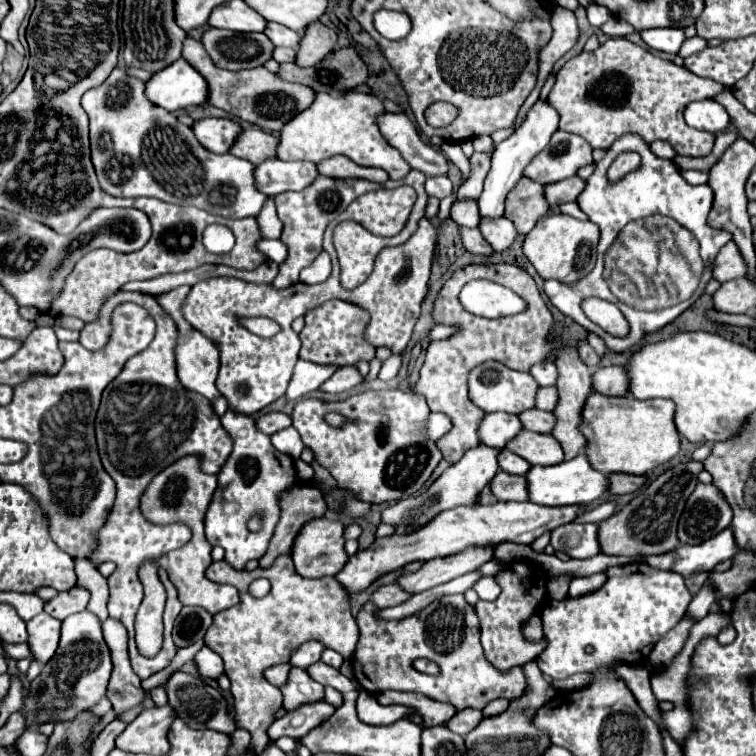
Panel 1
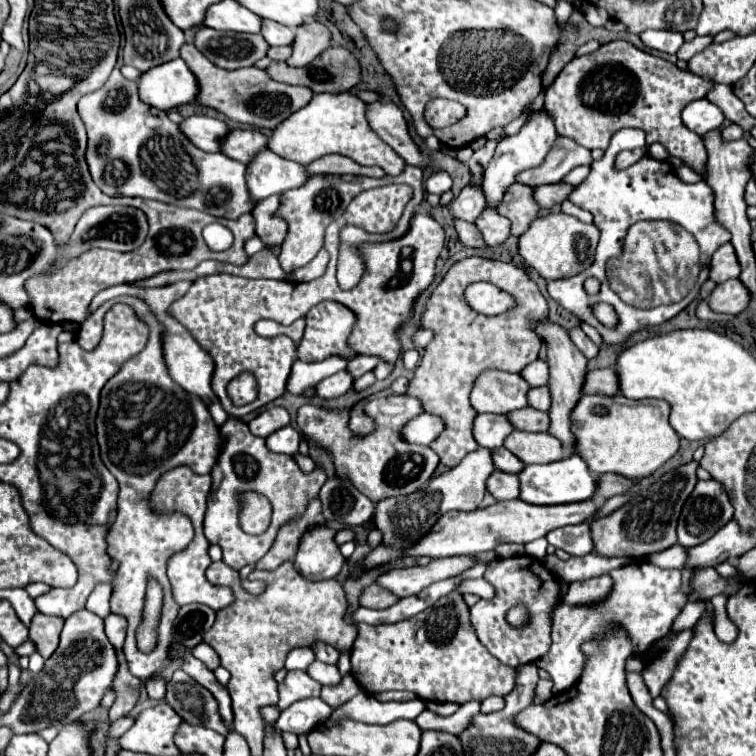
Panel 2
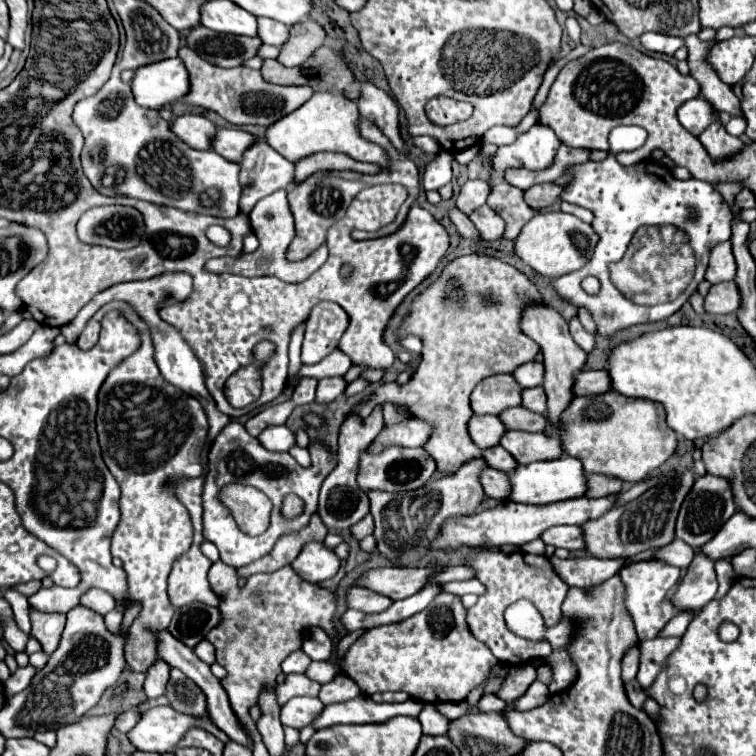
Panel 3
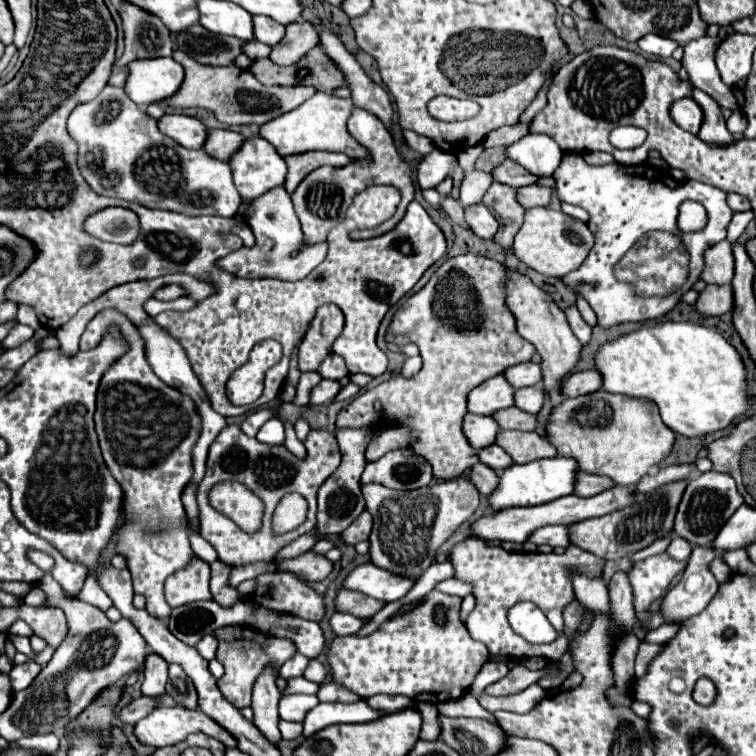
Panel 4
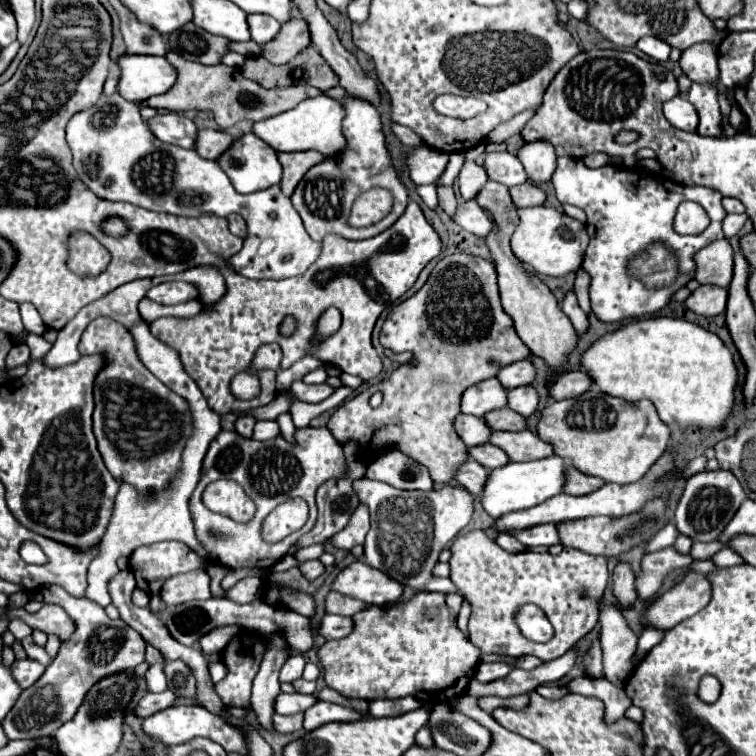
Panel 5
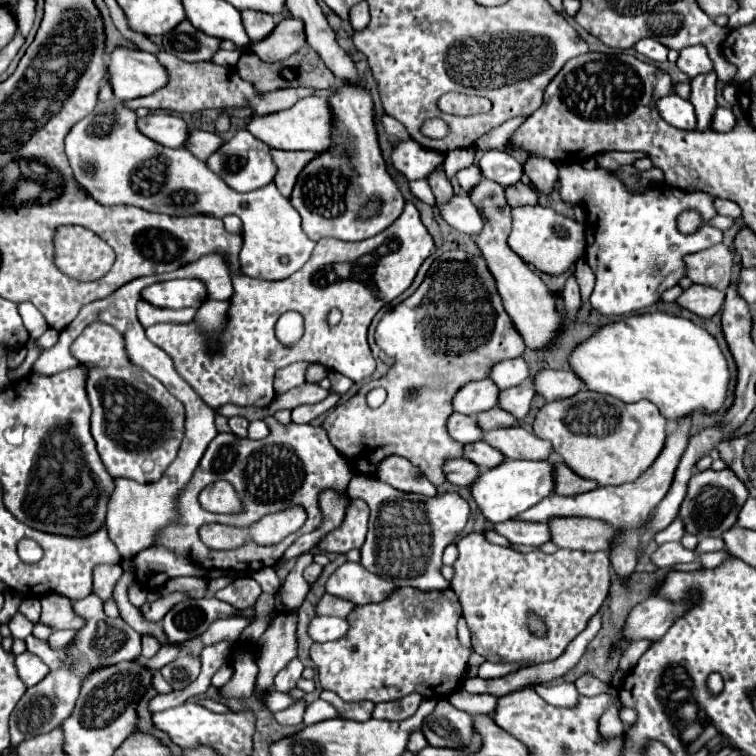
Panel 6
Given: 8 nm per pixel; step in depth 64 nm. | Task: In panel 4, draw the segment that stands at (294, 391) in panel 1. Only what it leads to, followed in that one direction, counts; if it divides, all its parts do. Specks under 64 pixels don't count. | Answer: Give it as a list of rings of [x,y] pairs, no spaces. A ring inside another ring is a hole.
[[[328,356],[322,364],[320,364],[320,368],[318,368],[318,372],[322,374],[322,378],[332,378],[332,380],[340,380],[340,378],[344,378],[346,374],[348,374],[348,370],[346,370],[346,366],[344,366],[344,360],[340,360],[338,356]]]

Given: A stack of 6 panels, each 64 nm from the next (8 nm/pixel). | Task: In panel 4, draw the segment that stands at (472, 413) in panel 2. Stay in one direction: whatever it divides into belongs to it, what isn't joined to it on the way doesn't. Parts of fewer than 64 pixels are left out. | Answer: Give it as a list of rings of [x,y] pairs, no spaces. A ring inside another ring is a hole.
[[[462,254],[442,262],[442,266],[432,274],[430,282],[396,310],[386,334],[386,342],[396,344],[400,348],[406,344],[416,344],[420,348],[420,356],[424,362],[422,370],[410,378],[404,378],[400,374],[392,376],[390,380],[364,392],[362,396],[356,396],[346,408],[340,410],[336,418],[336,432],[344,428],[368,428],[376,432],[394,426],[408,428],[412,432],[412,444],[410,444],[412,452],[416,452],[416,456],[430,462],[436,480],[458,478],[466,468],[476,464],[478,460],[476,450],[468,444],[460,428],[462,416],[466,414],[468,392],[478,384],[482,384],[484,380],[502,374],[506,368],[530,360],[534,354],[534,346],[528,344],[524,338],[520,338],[516,332],[514,316],[510,314],[510,310],[502,300],[504,296],[502,282],[504,282],[504,266],[486,256]],[[374,400],[382,400],[380,412],[374,410]]]

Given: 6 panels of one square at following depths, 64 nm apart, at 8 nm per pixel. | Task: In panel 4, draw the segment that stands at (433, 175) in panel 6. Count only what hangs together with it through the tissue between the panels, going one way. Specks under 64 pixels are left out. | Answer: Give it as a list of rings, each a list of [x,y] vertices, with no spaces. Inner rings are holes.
[[[444,196],[444,198],[442,198],[442,208],[444,208],[444,212],[450,216],[452,222],[456,222],[456,224],[460,224],[460,226],[466,226],[466,224],[464,224],[462,206],[460,206],[452,196]]]

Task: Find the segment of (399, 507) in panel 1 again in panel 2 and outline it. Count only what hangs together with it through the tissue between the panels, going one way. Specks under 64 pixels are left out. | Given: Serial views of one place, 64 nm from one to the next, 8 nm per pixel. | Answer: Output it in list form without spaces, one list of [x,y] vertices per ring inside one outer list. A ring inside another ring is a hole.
[[[478,448],[474,454],[468,454],[456,468],[446,470],[444,474],[432,478],[426,490],[416,490],[406,496],[382,498],[374,504],[374,524],[382,532],[382,544],[392,550],[408,550],[414,542],[420,542],[424,534],[438,522],[438,518],[452,510],[476,510],[486,492],[486,478],[492,474],[492,456],[490,450]]]

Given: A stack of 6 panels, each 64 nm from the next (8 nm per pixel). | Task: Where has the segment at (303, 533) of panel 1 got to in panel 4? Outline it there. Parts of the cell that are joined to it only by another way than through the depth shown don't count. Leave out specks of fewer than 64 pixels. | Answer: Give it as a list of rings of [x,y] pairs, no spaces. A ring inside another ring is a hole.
[[[304,552],[298,558],[288,558],[281,561],[276,568],[278,571],[289,571],[302,574],[306,580],[324,580],[332,572],[332,562],[328,562],[324,556]]]

